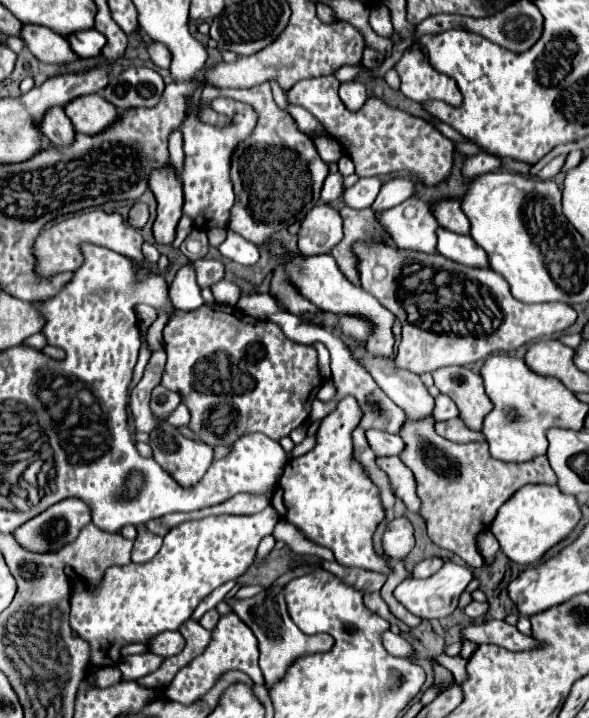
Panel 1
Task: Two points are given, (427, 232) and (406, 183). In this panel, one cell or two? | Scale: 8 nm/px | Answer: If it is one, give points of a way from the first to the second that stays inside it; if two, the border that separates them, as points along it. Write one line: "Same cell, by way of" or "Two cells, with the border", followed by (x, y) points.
Two cells, with the border (376, 213), (394, 208), (413, 196)

